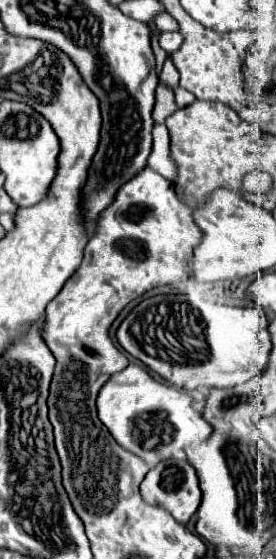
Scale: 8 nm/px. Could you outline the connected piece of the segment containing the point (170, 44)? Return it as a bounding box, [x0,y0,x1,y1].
[159,32,183,54]

